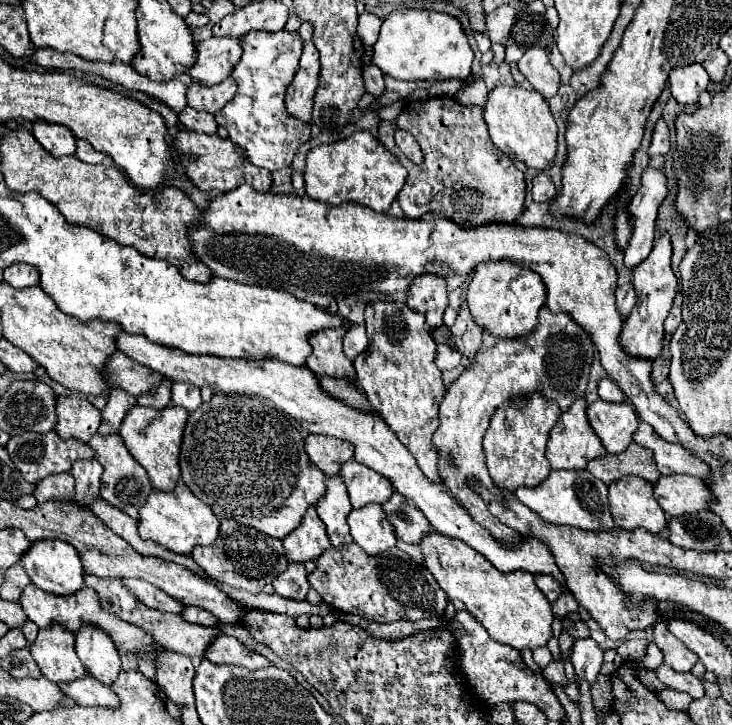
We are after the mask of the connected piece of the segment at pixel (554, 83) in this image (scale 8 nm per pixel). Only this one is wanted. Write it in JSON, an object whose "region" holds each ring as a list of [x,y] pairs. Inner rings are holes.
{"region":[[[528,47],[522,59],[518,61],[518,67],[542,97],[550,99],[558,91],[560,75],[552,67],[548,53],[542,47]]]}

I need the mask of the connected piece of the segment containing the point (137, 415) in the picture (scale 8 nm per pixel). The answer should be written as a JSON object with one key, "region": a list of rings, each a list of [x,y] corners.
{"region":[[[134,405],[122,425],[120,425],[120,437],[124,439],[124,445],[136,457],[136,461],[148,471],[148,477],[154,485],[154,489],[172,491],[180,479],[180,467],[178,467],[178,453],[182,443],[182,429],[188,421],[188,411],[180,409],[176,405],[170,405],[170,409],[152,409]]]}

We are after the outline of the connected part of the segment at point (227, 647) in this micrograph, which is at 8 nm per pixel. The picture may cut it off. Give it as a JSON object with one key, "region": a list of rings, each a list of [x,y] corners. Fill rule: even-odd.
{"region":[[[220,633],[220,637],[216,637],[216,641],[212,641],[212,645],[208,647],[206,659],[212,663],[230,663],[230,665],[240,665],[246,669],[260,669],[260,667],[268,667],[268,659],[246,649],[236,637],[224,635]]]}

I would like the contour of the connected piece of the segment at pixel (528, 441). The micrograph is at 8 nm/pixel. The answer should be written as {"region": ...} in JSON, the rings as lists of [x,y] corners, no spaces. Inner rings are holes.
{"region":[[[540,393],[528,397],[524,405],[502,405],[500,409],[496,409],[496,415],[492,415],[490,427],[484,433],[482,441],[486,465],[496,487],[516,491],[518,487],[536,487],[548,477],[550,463],[544,455],[546,441],[558,417],[560,407],[554,401],[544,401]]]}

